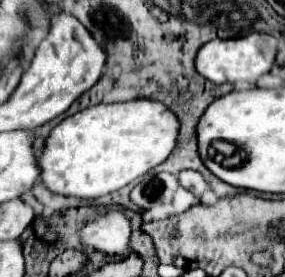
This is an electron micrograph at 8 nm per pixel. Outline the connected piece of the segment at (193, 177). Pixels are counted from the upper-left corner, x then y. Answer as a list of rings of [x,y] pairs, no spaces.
[[[181,171],[181,173],[179,173],[179,183],[181,183],[185,189],[189,189],[191,193],[195,193],[199,199],[201,199],[201,195],[209,189],[205,177],[203,177],[201,173],[197,173],[197,171]]]

